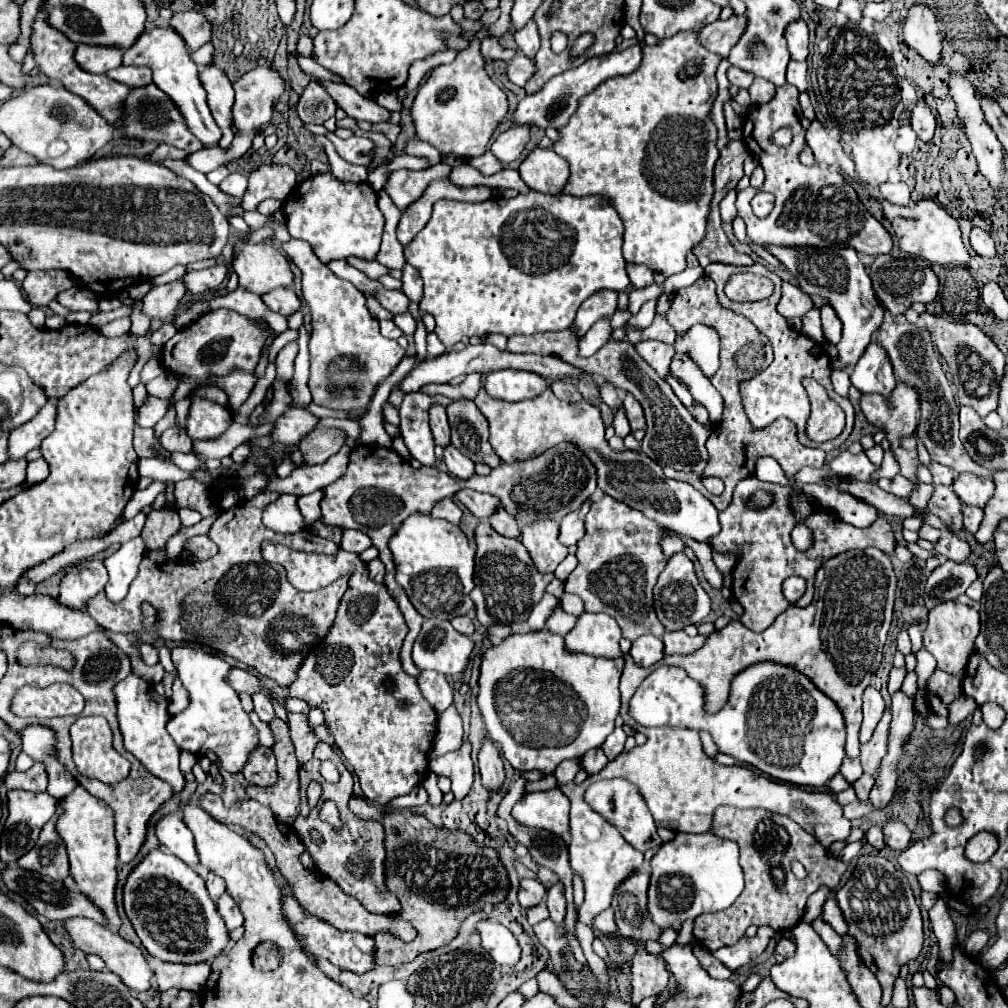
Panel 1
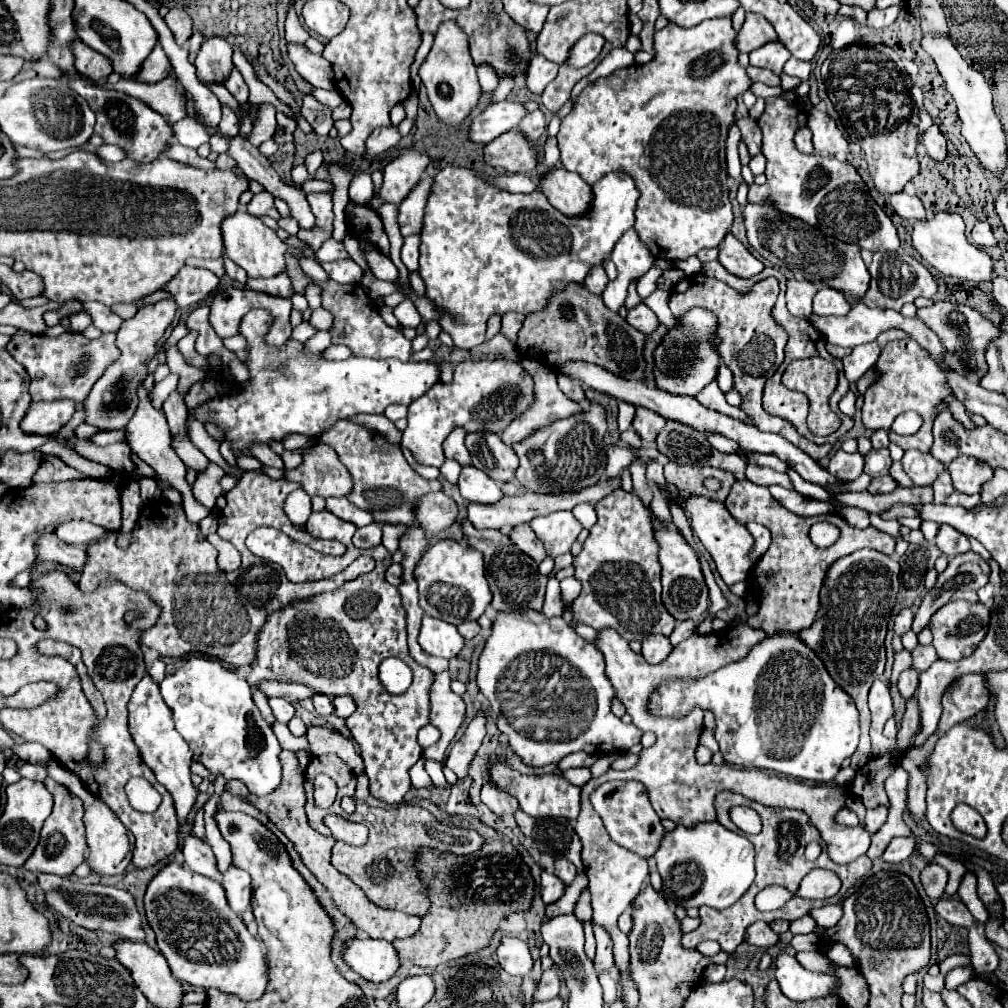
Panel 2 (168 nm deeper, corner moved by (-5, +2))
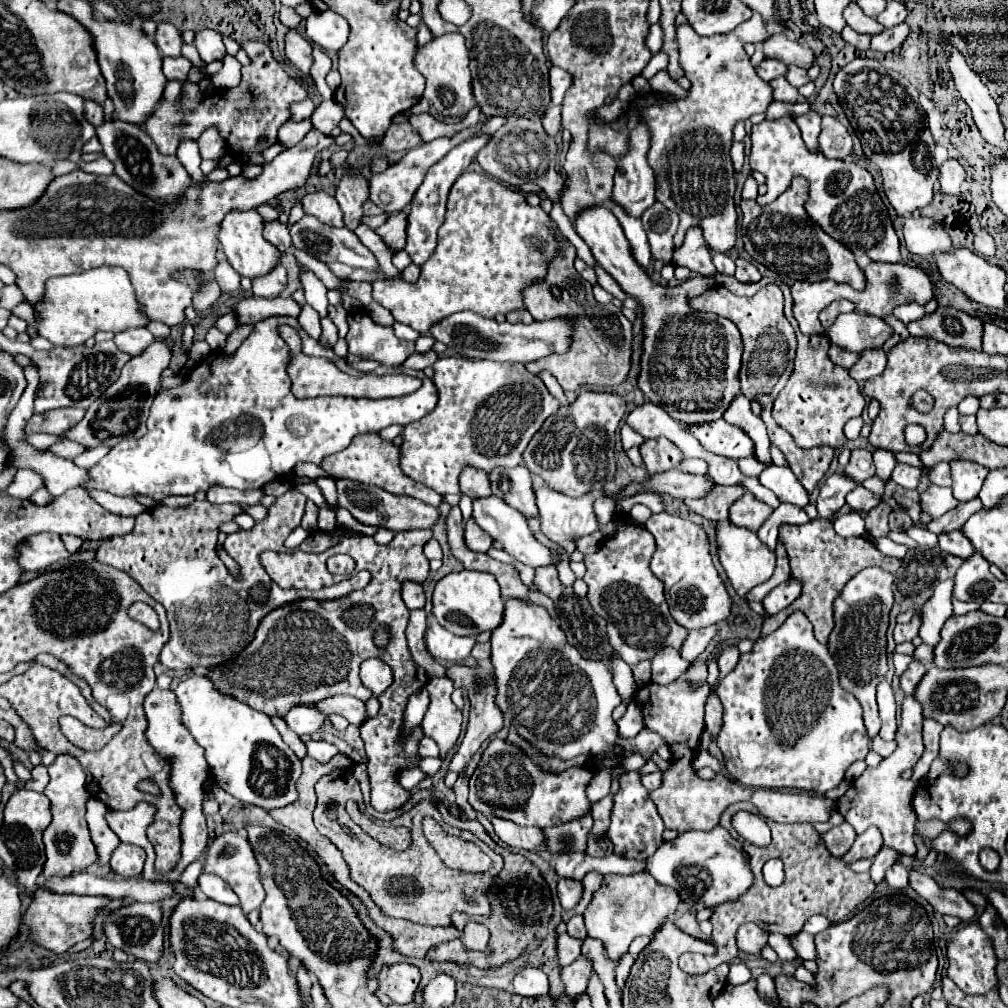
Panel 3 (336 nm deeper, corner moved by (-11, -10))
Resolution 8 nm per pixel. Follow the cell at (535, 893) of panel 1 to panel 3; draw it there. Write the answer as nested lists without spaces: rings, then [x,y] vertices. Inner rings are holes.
[[[559,880],[557,884],[557,892],[559,892],[559,902],[563,906],[563,910],[573,910],[579,902],[581,902],[581,894],[583,894],[583,882],[581,880]]]

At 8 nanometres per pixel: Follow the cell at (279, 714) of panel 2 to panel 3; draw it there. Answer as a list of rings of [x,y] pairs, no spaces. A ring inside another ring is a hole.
[[[295,706],[287,712],[285,716],[287,726],[303,736],[303,734],[315,734],[317,730],[321,730],[327,722],[327,714],[321,714],[321,710],[317,708],[309,708],[309,706]]]

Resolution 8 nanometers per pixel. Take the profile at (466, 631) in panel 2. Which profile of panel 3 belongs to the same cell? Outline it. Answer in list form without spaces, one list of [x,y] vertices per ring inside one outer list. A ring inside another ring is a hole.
[[[485,642],[485,644],[475,644],[475,648],[473,648],[473,652],[471,652],[471,656],[477,660],[477,662],[483,662],[483,660],[489,660],[489,656],[491,656],[491,644],[489,642]]]

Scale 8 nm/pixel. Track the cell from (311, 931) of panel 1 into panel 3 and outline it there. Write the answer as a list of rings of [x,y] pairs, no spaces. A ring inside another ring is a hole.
[[[393,964],[387,968],[387,978],[381,982],[381,992],[395,1004],[409,1004],[421,982],[419,968],[411,964]]]

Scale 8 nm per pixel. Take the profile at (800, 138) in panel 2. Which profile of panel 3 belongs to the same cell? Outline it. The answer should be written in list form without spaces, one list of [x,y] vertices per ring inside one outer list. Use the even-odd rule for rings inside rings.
[[[809,110],[807,114],[801,114],[795,118],[797,126],[801,128],[803,132],[803,140],[807,144],[809,150],[815,150],[819,144],[817,144],[817,136],[819,136],[819,124],[821,124],[821,116],[815,112],[815,110]]]

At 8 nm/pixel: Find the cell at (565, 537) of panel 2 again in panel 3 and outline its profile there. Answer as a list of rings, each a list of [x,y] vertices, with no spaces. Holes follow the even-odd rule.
[[[535,484],[533,490],[535,490],[539,516],[541,516],[541,532],[549,540],[561,544],[567,552],[575,550],[573,542],[571,542],[573,536],[587,536],[587,534],[593,534],[593,532],[607,532],[607,538],[615,536],[615,532],[617,532],[617,522],[615,520],[611,520],[611,522],[607,522],[603,526],[597,522],[597,516],[593,512],[593,494],[591,492],[587,492],[585,496],[573,500],[573,498],[569,498],[565,494],[559,494],[559,492],[555,492],[551,488],[545,488],[545,486]]]

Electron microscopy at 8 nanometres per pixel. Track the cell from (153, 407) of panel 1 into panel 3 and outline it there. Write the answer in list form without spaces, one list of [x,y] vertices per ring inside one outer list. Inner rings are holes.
[[[63,440],[63,442],[55,442],[49,452],[55,452],[57,456],[63,456],[63,458],[75,458],[79,454],[79,450],[85,450],[85,446],[77,444],[77,442],[69,442],[69,440]]]

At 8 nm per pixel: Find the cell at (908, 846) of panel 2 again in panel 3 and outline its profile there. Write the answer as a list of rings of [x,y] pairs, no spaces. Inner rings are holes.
[[[893,864],[889,870],[887,870],[887,884],[893,888],[893,890],[905,890],[909,886],[909,870],[905,866],[899,866],[899,864]]]

